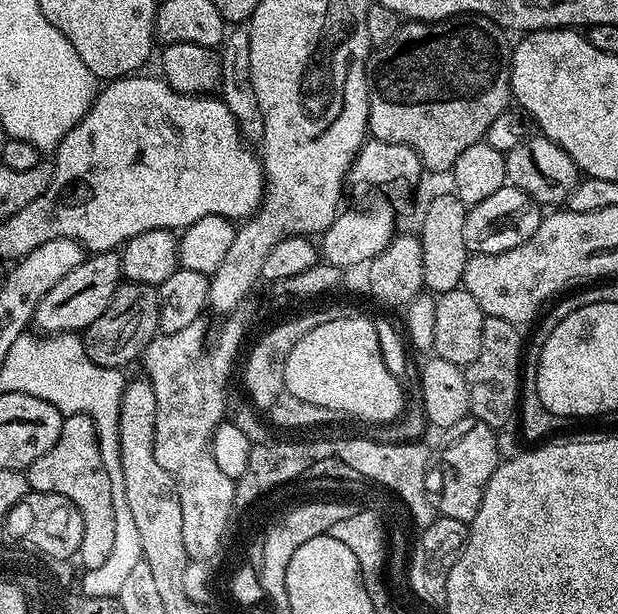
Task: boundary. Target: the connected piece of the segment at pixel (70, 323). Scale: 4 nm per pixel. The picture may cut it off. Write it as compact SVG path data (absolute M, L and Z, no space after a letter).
M117 251L95 252L87 255L76 266L76 270L68 270L48 294L36 306L33 327L39 333L81 333L89 324L96 322L104 310L108 310L108 302L112 302L112 294L116 294L119 284L123 283L122 257Z

